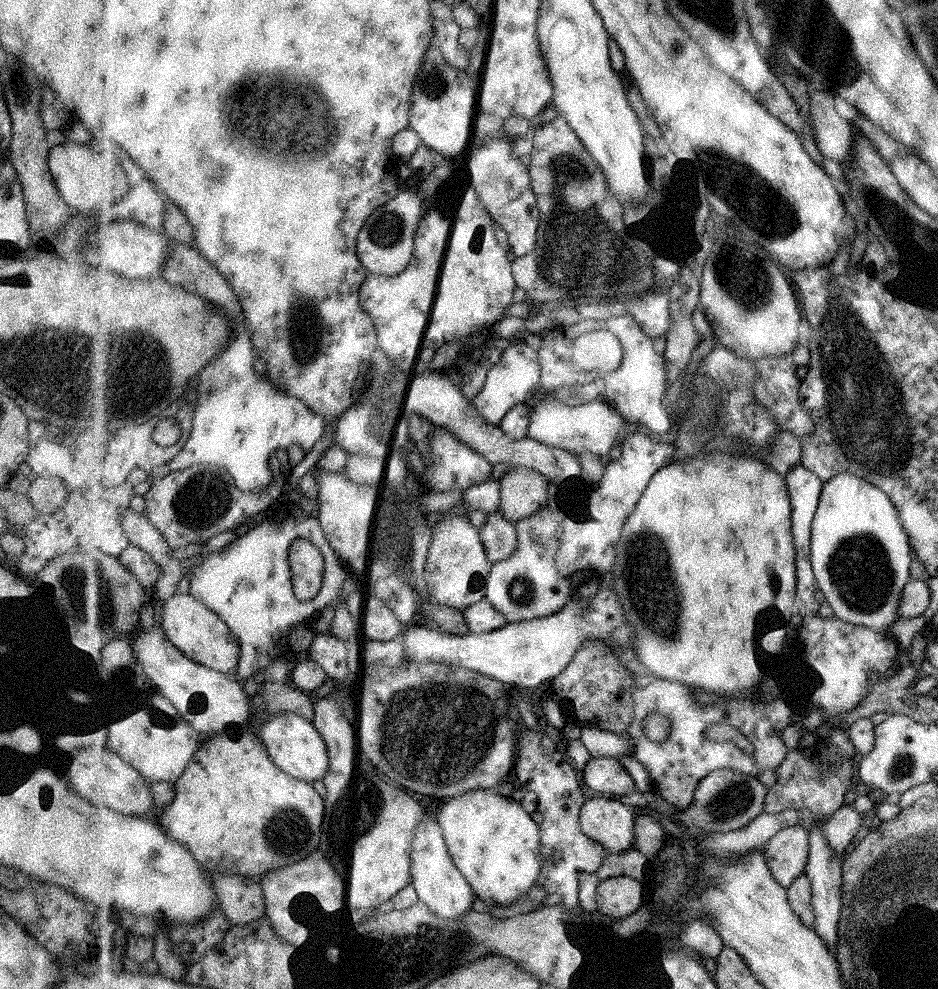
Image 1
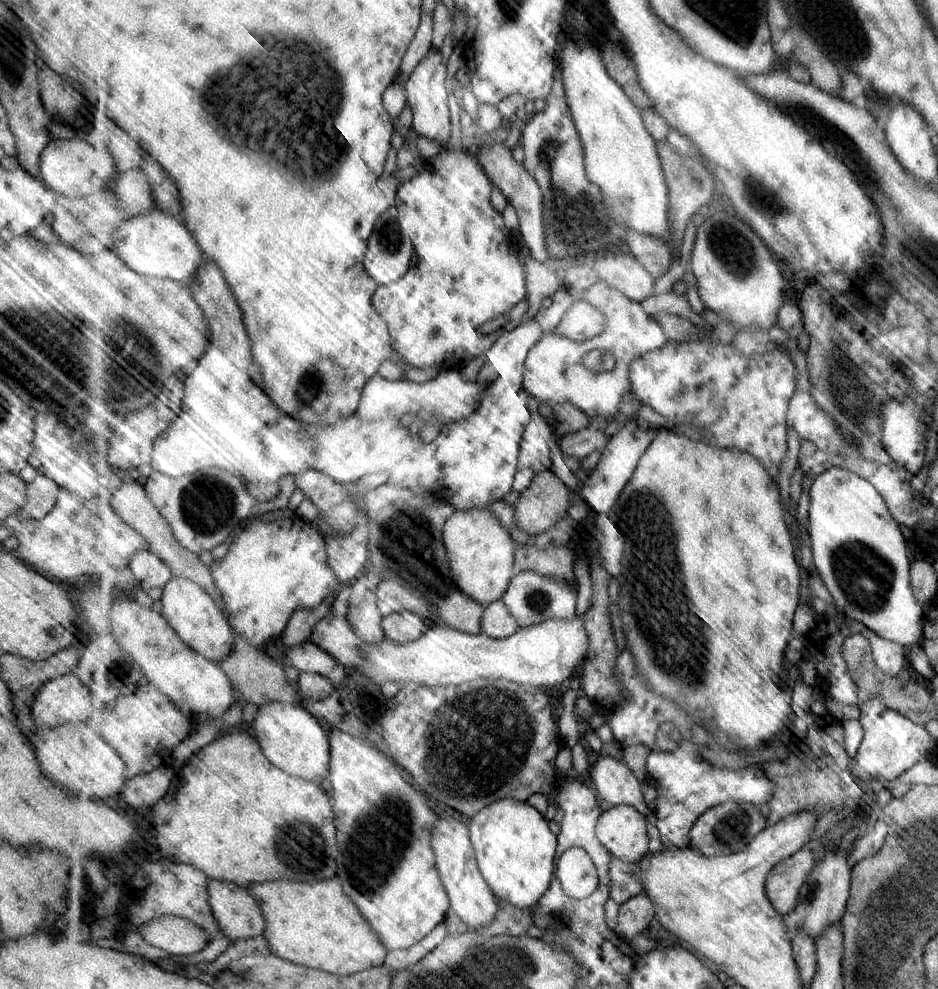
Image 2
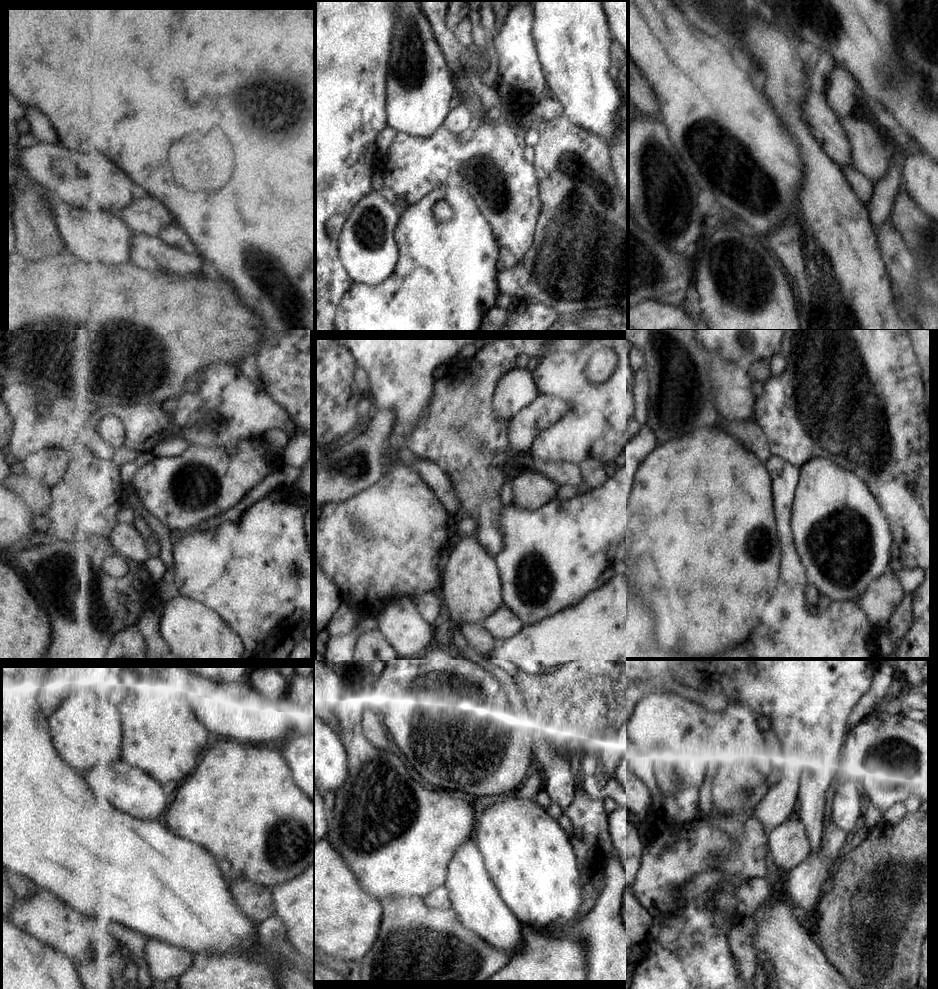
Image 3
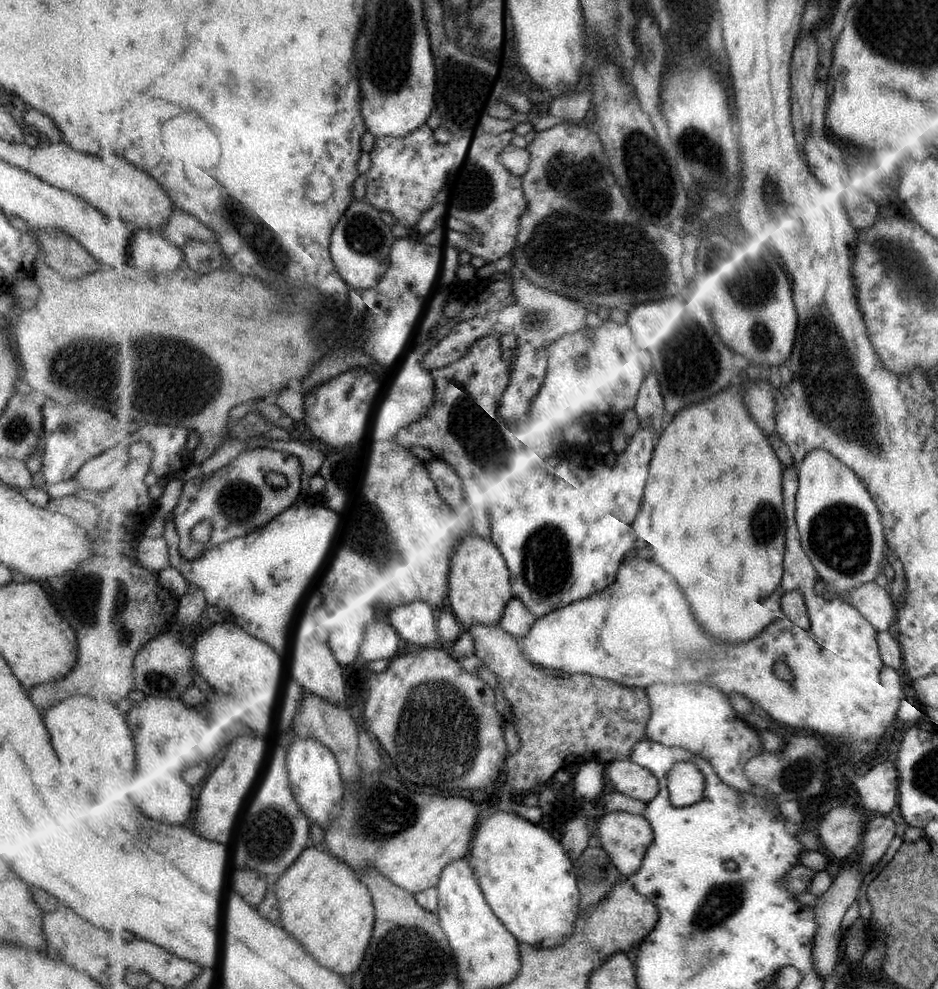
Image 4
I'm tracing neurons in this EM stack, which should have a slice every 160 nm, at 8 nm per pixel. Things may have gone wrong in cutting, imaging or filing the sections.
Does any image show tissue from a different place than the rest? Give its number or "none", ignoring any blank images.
none

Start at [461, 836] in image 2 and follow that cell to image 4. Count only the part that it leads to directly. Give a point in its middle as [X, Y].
[488, 957]

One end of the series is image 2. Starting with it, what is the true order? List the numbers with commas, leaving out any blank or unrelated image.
2, 1, 3, 4

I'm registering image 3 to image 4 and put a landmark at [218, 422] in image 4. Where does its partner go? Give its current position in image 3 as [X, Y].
[180, 402]

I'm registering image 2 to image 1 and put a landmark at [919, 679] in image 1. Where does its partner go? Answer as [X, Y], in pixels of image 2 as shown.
[911, 669]

